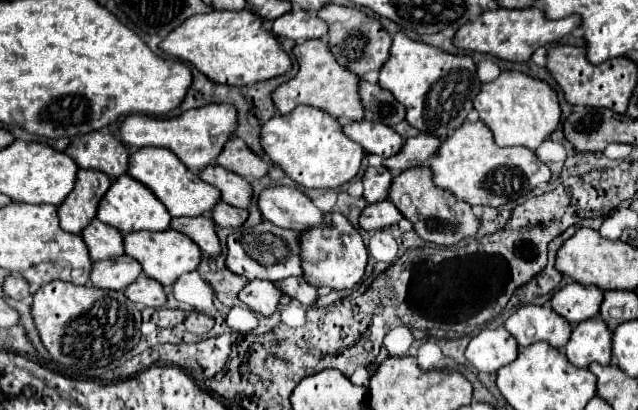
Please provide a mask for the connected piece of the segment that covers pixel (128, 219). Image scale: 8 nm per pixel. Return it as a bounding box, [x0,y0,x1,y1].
[96,174,170,234]

